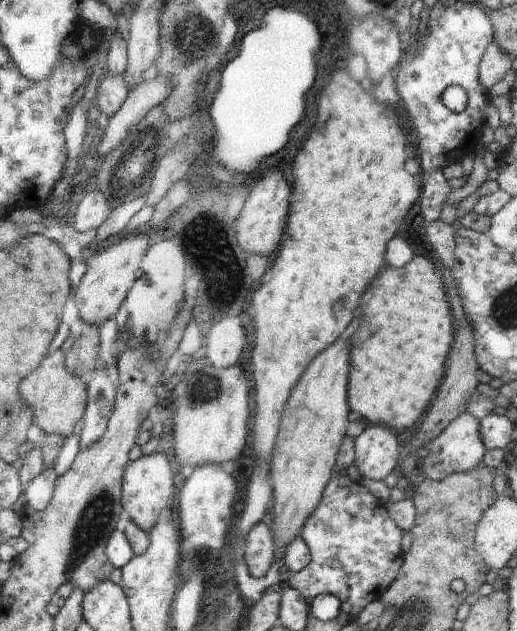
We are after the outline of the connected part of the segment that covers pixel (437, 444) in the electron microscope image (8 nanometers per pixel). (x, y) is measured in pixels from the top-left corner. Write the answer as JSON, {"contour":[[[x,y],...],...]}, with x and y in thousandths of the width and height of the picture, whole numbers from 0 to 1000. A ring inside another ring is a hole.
{"contour":[[[905,653],[886,656],[855,686],[828,702],[828,721],[814,731],[809,754],[828,756],[834,761],[857,761],[868,753],[917,743],[932,734],[940,707],[932,702],[926,681],[926,664]]]}

